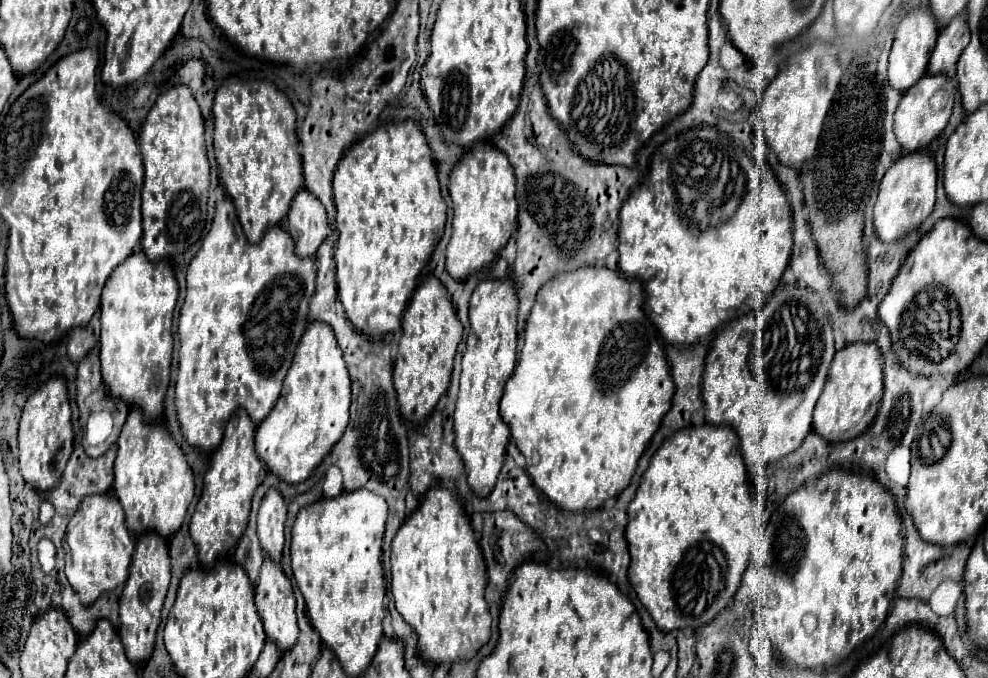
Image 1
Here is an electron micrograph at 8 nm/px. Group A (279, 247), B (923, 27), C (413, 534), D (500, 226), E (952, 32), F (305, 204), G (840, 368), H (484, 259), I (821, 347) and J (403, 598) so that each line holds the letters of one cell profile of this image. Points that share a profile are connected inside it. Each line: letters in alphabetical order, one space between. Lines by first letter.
A
B
C J
D H
E
F
G
I

